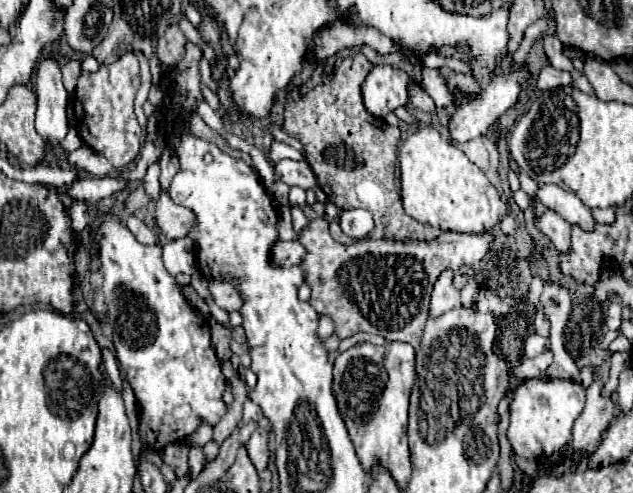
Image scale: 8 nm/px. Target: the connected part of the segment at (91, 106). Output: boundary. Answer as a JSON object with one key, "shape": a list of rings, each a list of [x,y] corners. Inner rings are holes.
{"shape":[[[126,52],[110,66],[98,72],[82,72],[74,92],[74,114],[80,122],[80,138],[84,144],[104,154],[114,168],[130,164],[140,152],[142,128],[134,116],[134,96],[140,88],[140,62],[134,52]]]}

